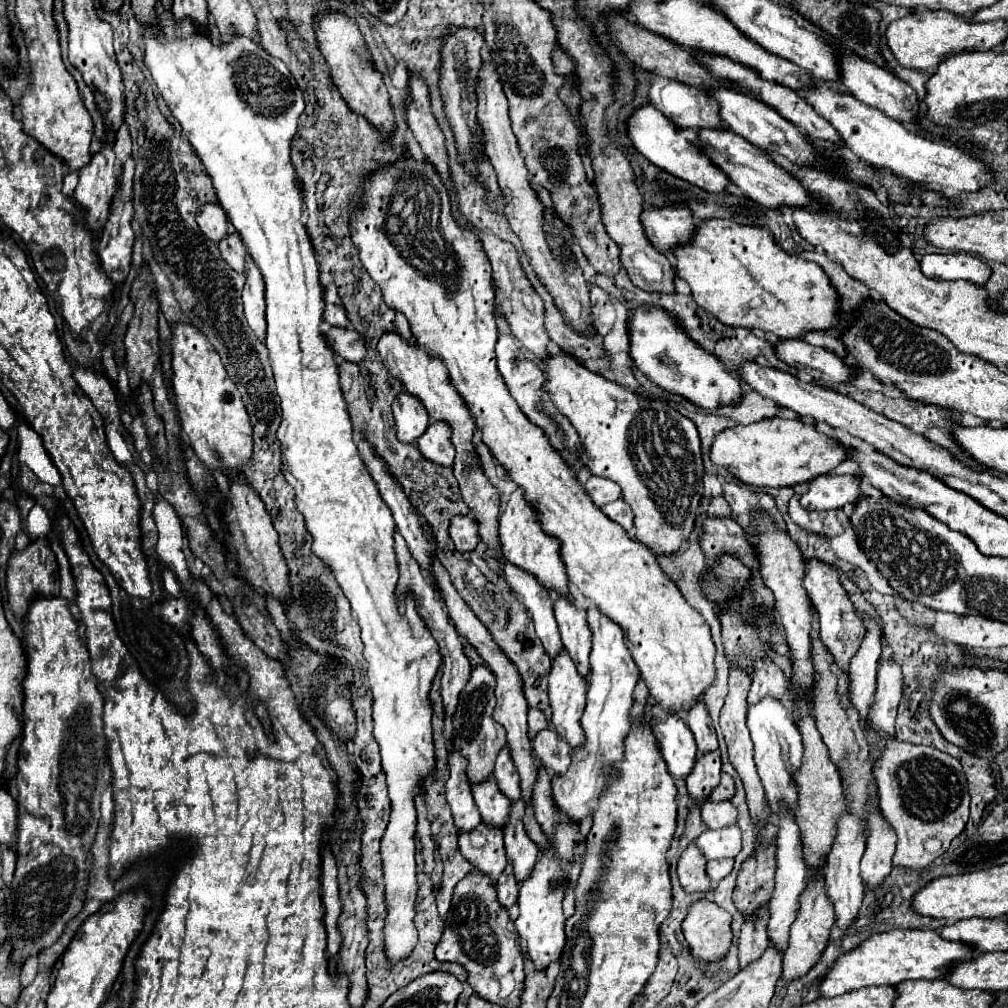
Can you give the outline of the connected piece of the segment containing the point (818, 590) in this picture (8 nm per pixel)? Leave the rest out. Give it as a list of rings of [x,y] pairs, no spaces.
[[[809,560],[805,562],[805,588],[809,590],[811,598],[813,598],[813,606],[819,614],[819,622],[821,622],[821,642],[823,646],[831,652],[835,664],[843,670],[849,668],[851,664],[851,658],[853,654],[861,648],[861,640],[865,638],[865,626],[863,626],[863,620],[861,616],[855,612],[845,588],[841,586],[839,582],[839,576],[837,576],[837,570],[825,562],[819,562],[819,560]]]

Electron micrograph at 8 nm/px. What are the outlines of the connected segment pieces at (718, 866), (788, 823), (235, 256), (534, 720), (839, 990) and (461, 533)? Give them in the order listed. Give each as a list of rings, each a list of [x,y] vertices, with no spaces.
[[[723,858],[723,860],[709,860],[707,862],[707,876],[713,882],[719,882],[721,878],[725,878],[725,874],[729,874],[733,868],[733,858]]]
[[[783,818],[779,822],[779,834],[777,834],[777,872],[775,872],[775,892],[769,900],[769,936],[781,946],[781,952],[785,952],[785,942],[789,938],[789,926],[797,912],[797,898],[801,890],[805,888],[805,876],[807,876],[807,864],[803,860],[803,846],[799,844],[799,826],[791,818]]]
[[[229,232],[221,242],[219,242],[219,250],[223,254],[223,258],[227,260],[229,266],[233,266],[233,270],[243,272],[245,270],[245,258],[247,258],[247,250],[241,242],[241,236],[237,232]]]
[[[529,708],[529,738],[533,740],[535,734],[537,734],[539,730],[543,730],[545,726],[549,726],[545,714],[543,714],[539,708]]]
[[[889,930],[871,934],[859,946],[839,954],[831,968],[821,976],[819,994],[821,996],[839,996],[849,990],[857,990],[863,986],[879,986],[889,984],[895,986],[903,980],[935,980],[941,978],[955,962],[969,960],[975,956],[975,950],[959,944],[941,940],[935,930]]]
[[[461,514],[453,516],[451,526],[449,526],[449,534],[451,534],[455,548],[459,552],[471,552],[479,542],[477,522],[471,520],[469,516],[461,516]]]

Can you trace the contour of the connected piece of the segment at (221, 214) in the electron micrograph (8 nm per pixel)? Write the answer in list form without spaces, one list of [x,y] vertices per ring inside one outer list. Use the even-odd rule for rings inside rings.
[[[207,202],[201,206],[199,214],[197,214],[197,224],[201,226],[203,234],[213,240],[219,242],[225,234],[227,234],[227,214],[223,210],[221,204],[217,202]]]

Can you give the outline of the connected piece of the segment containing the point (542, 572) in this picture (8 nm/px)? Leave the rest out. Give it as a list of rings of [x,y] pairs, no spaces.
[[[517,488],[511,494],[511,498],[505,506],[505,512],[499,516],[499,540],[503,546],[503,556],[509,562],[513,562],[521,570],[533,574],[545,588],[555,590],[561,596],[569,596],[565,564],[561,560],[561,544],[557,542],[555,536],[549,536],[543,532],[537,508],[533,506],[533,502],[525,500],[521,488]]]

